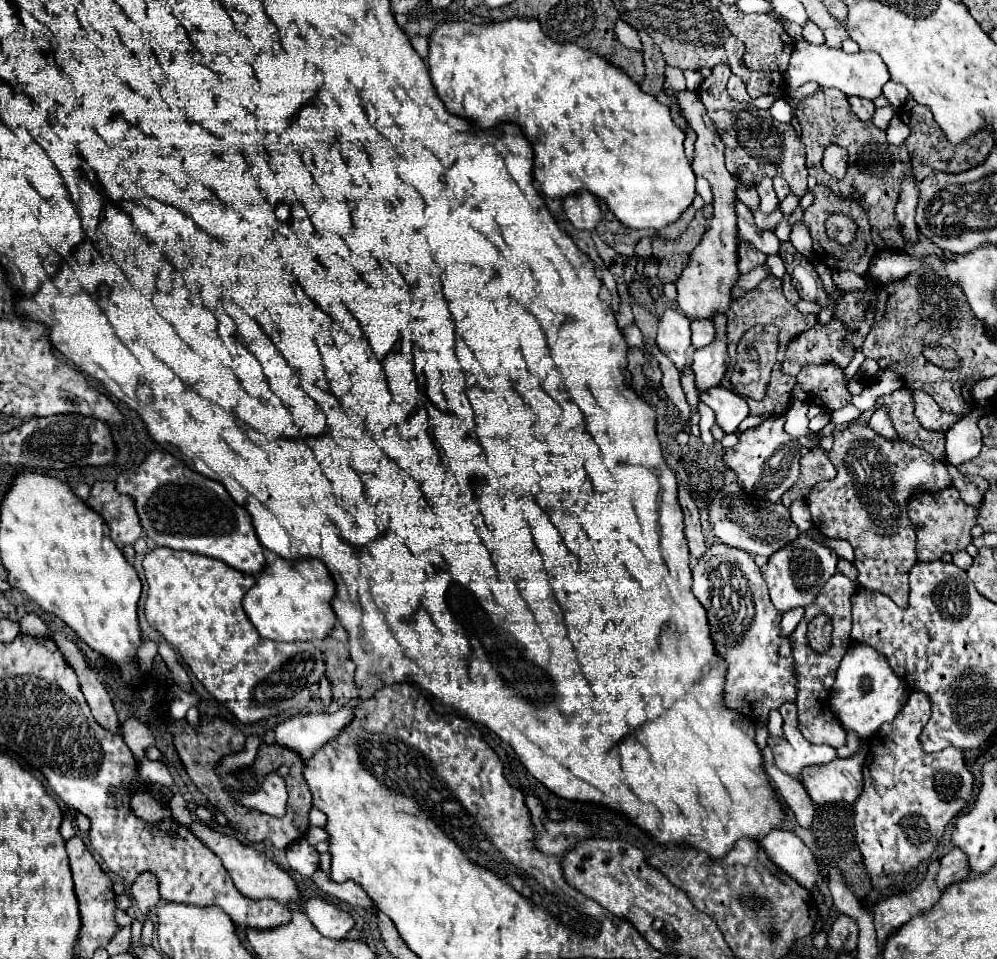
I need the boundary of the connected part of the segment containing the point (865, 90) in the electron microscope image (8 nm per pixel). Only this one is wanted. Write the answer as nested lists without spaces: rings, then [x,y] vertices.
[[[802,39],[802,41],[796,41],[784,79],[786,79],[788,89],[800,87],[802,83],[808,83],[808,81],[816,81],[824,89],[834,87],[846,93],[848,97],[864,97],[864,99],[874,101],[882,95],[882,87],[890,81],[890,75],[878,53],[860,51],[860,53],[848,55],[842,49],[830,49],[828,45],[812,45]]]

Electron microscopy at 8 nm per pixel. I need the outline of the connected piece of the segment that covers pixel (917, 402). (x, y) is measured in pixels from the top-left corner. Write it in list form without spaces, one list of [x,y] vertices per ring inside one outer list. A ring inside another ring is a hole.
[[[912,389],[912,397],[914,397],[914,415],[924,429],[948,431],[948,427],[952,427],[960,419],[954,413],[946,413],[926,391]]]

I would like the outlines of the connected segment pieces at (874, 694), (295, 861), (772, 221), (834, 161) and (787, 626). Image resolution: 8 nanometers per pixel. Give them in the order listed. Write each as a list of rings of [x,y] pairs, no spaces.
[[[852,643],[840,661],[836,681],[830,691],[830,709],[842,723],[842,727],[854,731],[862,739],[876,733],[882,723],[888,723],[908,701],[906,683],[894,675],[884,655],[864,643]]]
[[[300,837],[300,841],[292,841],[292,845],[288,845],[286,849],[286,857],[290,869],[298,871],[302,877],[312,877],[318,869],[318,851],[308,843],[306,837]]]
[[[757,211],[753,213],[754,221],[758,227],[762,227],[762,229],[770,229],[770,231],[774,231],[774,227],[776,227],[776,223],[782,219],[782,213],[780,211],[774,211],[774,213],[770,213],[770,215],[766,215],[762,211]]]
[[[830,145],[830,147],[824,151],[822,165],[824,165],[824,169],[826,169],[832,177],[842,179],[844,173],[846,173],[846,151],[840,149],[838,145]]]
[[[790,609],[788,613],[784,613],[782,615],[782,633],[784,635],[788,635],[788,633],[792,633],[794,629],[796,629],[796,625],[800,623],[800,619],[804,617],[804,609]]]

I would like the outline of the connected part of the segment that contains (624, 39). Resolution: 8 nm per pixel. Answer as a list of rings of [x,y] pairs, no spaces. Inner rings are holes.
[[[618,21],[616,23],[616,37],[618,37],[618,41],[620,43],[624,43],[626,47],[630,47],[630,49],[642,49],[642,45],[640,45],[640,37],[638,37],[638,33],[636,33],[636,29],[632,29],[628,23],[624,23],[624,21]]]

